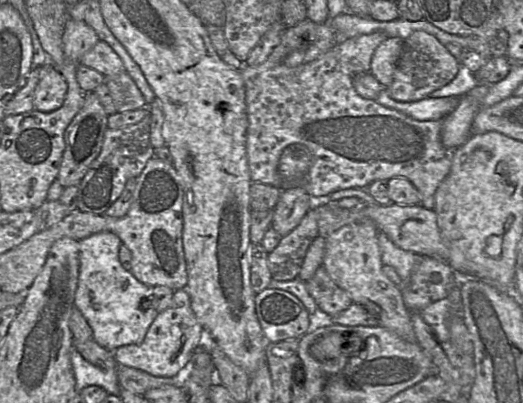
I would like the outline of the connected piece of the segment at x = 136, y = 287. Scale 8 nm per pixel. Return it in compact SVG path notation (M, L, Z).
M99 232L79 241L79 276L74 306L81 312L92 330L92 339L114 352L125 345L139 345L157 317L153 308L142 308L142 302L152 288L138 281L119 261L119 237L112 232Z

